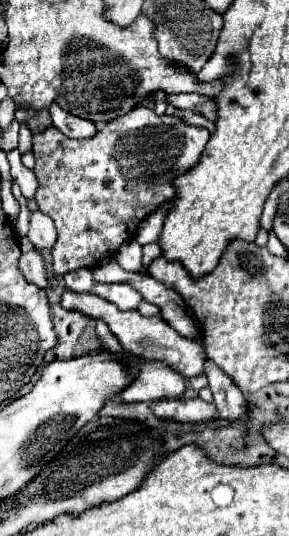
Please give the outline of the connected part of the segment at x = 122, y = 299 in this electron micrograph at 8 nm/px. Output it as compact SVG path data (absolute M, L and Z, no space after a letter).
M111 283L111 285L91 285L91 293L115 303L119 309L137 309L139 301L143 299L139 291L135 291L129 283Z

